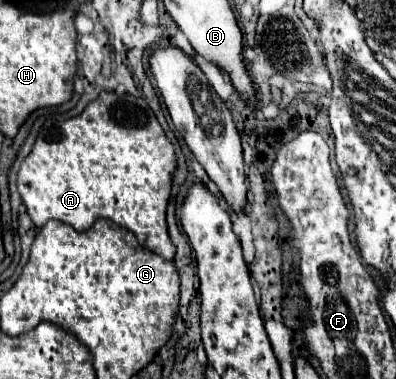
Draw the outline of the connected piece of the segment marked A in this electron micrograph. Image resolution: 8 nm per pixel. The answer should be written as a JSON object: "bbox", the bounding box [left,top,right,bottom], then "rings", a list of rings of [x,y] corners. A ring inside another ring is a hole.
{"bbox":[18,92,176,260],"rings":[[[102,92],[100,98],[90,102],[80,116],[56,122],[40,132],[32,152],[20,166],[18,192],[28,208],[32,222],[38,228],[48,220],[60,220],[82,232],[92,228],[98,218],[108,218],[134,232],[144,248],[156,252],[166,260],[172,260],[176,248],[168,236],[166,208],[170,200],[174,170],[174,146],[166,138],[146,100],[132,94],[116,96],[114,92]]]}

